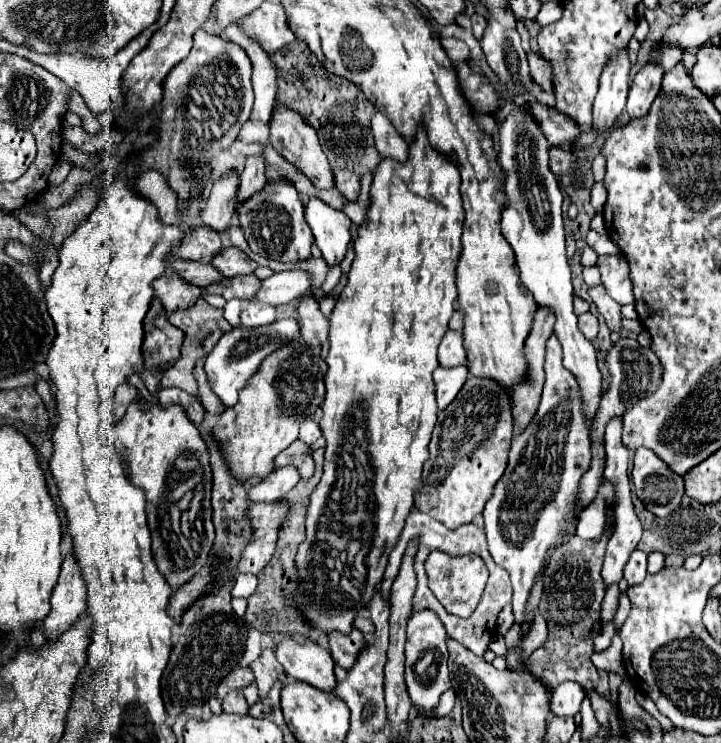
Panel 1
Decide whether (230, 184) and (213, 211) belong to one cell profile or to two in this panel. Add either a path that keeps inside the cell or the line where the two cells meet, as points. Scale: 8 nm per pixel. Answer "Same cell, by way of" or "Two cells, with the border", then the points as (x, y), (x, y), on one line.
Same cell, by way of (220, 198)

